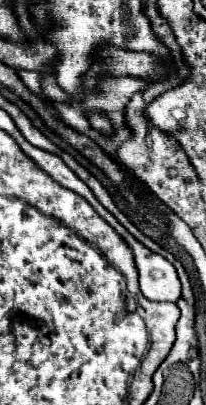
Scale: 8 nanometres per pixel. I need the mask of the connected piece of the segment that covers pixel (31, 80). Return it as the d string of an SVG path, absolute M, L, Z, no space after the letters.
M17 71L17 75L19 75L19 79L23 79L23 83L25 83L33 93L37 93L39 97L43 97L43 95L41 95L41 75L37 75L37 71L35 71L35 73Z

